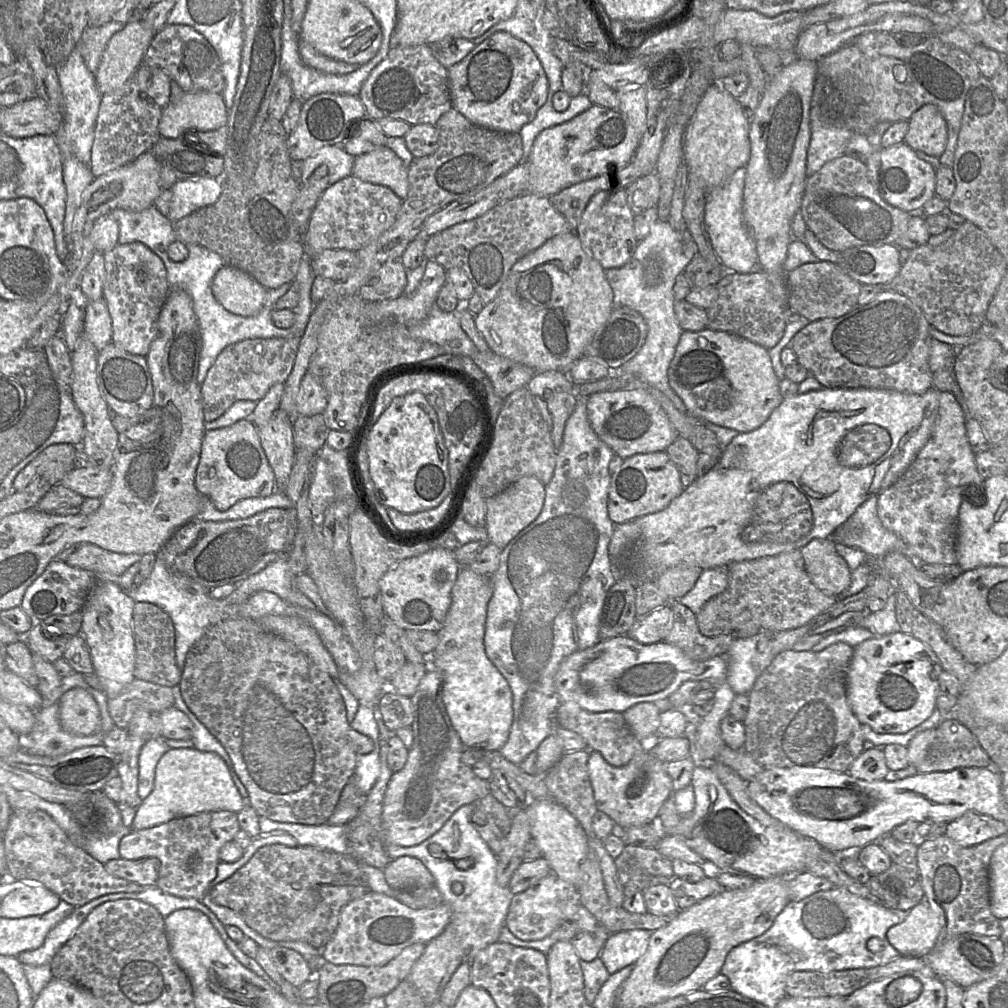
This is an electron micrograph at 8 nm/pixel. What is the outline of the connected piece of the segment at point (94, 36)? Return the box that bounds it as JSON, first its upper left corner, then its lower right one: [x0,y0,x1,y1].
[76,21,126,74]

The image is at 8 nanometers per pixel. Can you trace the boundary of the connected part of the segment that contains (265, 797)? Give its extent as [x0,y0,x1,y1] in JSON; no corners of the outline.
[179,617,374,825]

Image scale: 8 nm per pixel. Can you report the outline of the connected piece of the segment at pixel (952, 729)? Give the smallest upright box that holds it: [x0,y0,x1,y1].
[915,717,993,773]

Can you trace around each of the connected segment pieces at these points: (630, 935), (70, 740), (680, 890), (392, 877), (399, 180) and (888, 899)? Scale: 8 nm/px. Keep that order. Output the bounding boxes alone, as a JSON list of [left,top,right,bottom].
[[600,930,653,974],[20,672,115,756],[668,876,724,910],[383,856,435,890],[352,147,408,200],[867,863,924,912]]

